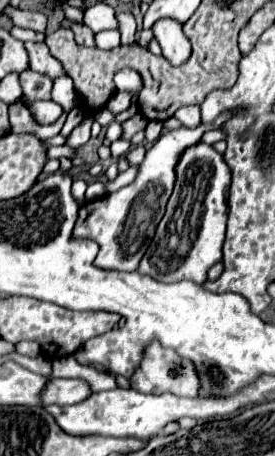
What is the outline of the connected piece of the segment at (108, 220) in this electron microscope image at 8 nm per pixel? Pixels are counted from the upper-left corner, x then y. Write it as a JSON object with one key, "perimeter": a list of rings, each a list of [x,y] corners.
{"perimeter":[[[225,113],[217,117],[217,121],[213,121],[211,125],[199,125],[195,129],[181,127],[175,131],[167,131],[147,151],[147,157],[141,163],[141,171],[131,185],[125,185],[111,195],[103,195],[79,207],[79,219],[73,229],[73,239],[91,239],[99,243],[101,249],[93,265],[97,265],[99,269],[107,269],[107,271],[137,271],[141,257],[145,255],[145,249],[149,249],[155,237],[155,229],[161,217],[165,215],[165,207],[167,207],[167,201],[171,197],[173,183],[175,183],[175,165],[179,161],[179,155],[189,145],[199,143],[205,131],[219,129],[229,117],[231,113]]]}

